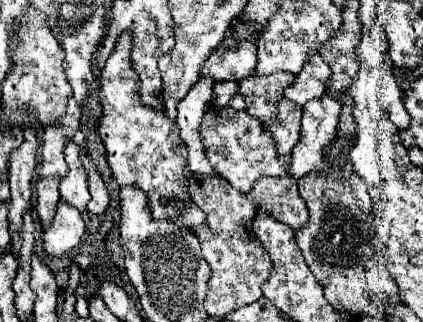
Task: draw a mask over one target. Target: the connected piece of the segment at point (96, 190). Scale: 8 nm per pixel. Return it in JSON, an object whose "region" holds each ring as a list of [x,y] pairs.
{"region":[[[81,147],[79,157],[81,157],[81,163],[87,169],[87,183],[89,183],[89,191],[91,191],[91,201],[87,203],[87,211],[93,213],[93,215],[101,215],[101,213],[105,213],[105,209],[109,205],[109,193],[107,193],[107,189],[105,189],[105,185],[101,181],[99,171],[89,161],[89,157],[87,157],[87,153],[85,153],[83,147]]]}

